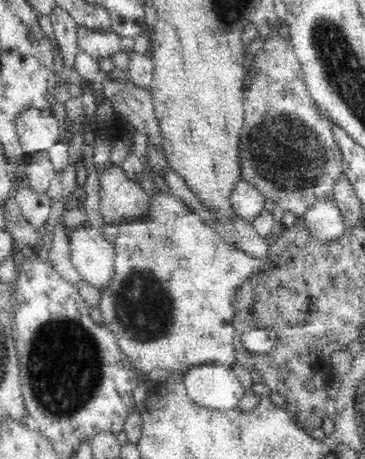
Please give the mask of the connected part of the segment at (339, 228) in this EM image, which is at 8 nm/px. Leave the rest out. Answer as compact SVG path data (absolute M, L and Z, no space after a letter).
M333 200L317 201L303 216L308 230L323 242L338 240L349 229Z

